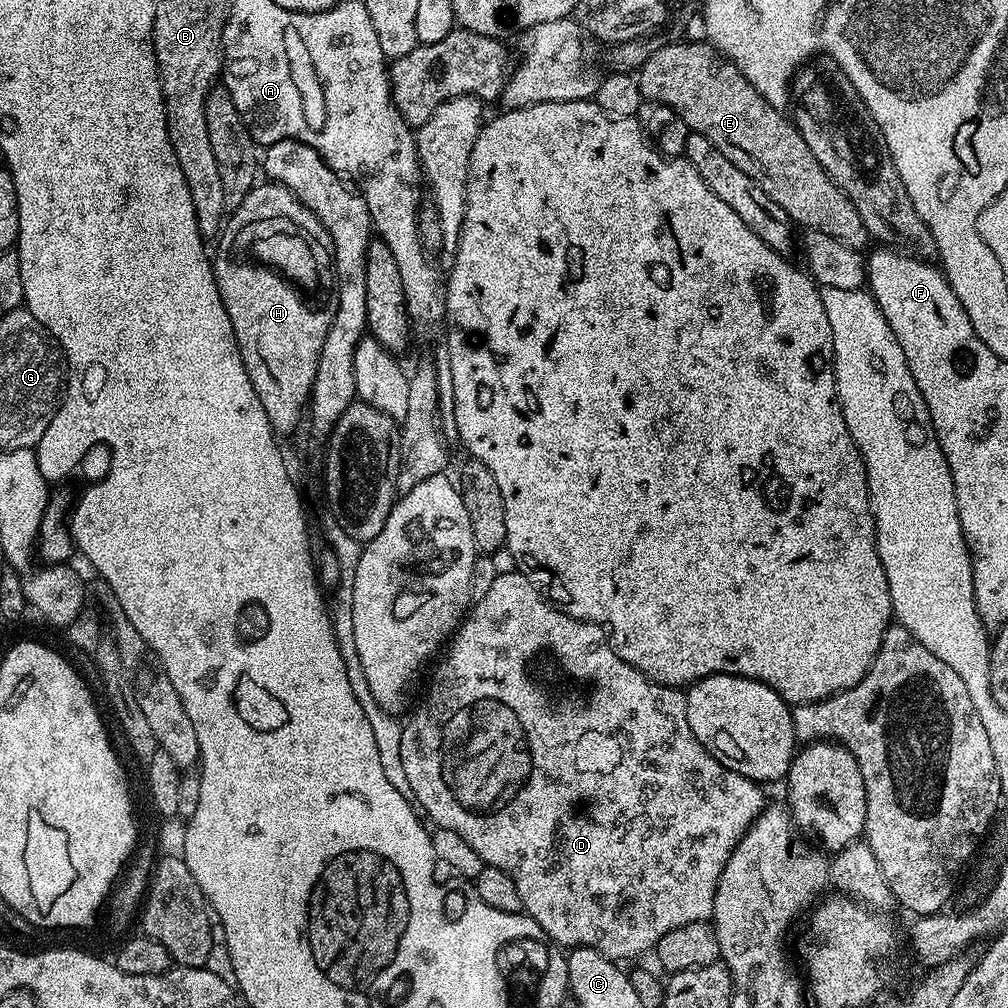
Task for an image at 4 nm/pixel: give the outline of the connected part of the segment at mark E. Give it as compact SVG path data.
M671 42L650 54L638 73L644 98L670 106L689 130L710 138L742 174L750 174L778 202L780 212L793 225L801 224L801 229L809 232L830 234L842 246L867 249L870 237L862 226L862 218L858 218L858 210L854 210L854 202L822 170L791 119L766 102L736 65L722 58L711 44L688 43Z

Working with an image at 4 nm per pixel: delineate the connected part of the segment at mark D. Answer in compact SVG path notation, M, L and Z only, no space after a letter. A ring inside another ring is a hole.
M518 570L512 572L504 572L501 576L496 576L488 584L488 589L484 593L479 593L478 599L471 605L470 611L467 613L466 619L456 629L451 637L450 643L447 645L446 651L443 653L444 661L436 668L436 673L430 677L430 683L434 686L434 694L438 692L438 698L434 696L434 704L440 708L438 712L442 714L444 720L456 720L456 722L442 722L450 724L450 730L440 728L440 744L448 744L454 748L462 748L462 750L442 750L444 754L444 780L446 784L450 784L452 788L452 798L458 796L460 800L460 810L446 810L446 828L454 830L460 834L462 838L466 838L466 842L470 842L470 846L474 846L474 850L478 850L480 857L484 859L485 864L490 866L498 866L498 870L506 870L506 874L510 874L510 878L514 878L514 886L518 886L518 894L522 894L522 902L524 903L523 911L527 915L534 918L534 922L538 922L541 933L545 937L552 939L553 945L559 946L564 950L573 948L593 948L598 950L610 960L617 962L625 962L631 956L640 956L643 952L651 953L656 947L656 943L663 938L670 930L678 930L678 926L686 926L693 924L699 920L707 921L712 915L712 907L714 906L714 894L716 893L716 883L722 874L722 870L726 866L726 862L730 858L730 854L738 846L738 842L746 834L746 830L750 830L750 826L760 816L766 807L766 799L764 800L764 792L757 781L746 778L742 774L738 774L729 768L723 768L715 758L708 753L707 749L702 746L702 742L698 742L698 738L694 734L694 730L690 730L690 718L686 718L686 695L680 688L670 688L667 684L657 684L648 676L637 670L634 666L630 666L626 662L622 662L622 658L618 658L618 654L612 649L609 637L606 635L605 629L598 624L591 624L589 620L576 620L573 616L568 616L561 612L555 604L549 602L544 593L540 589L527 580ZM444 692L458 692L454 696L458 698L444 698Z

